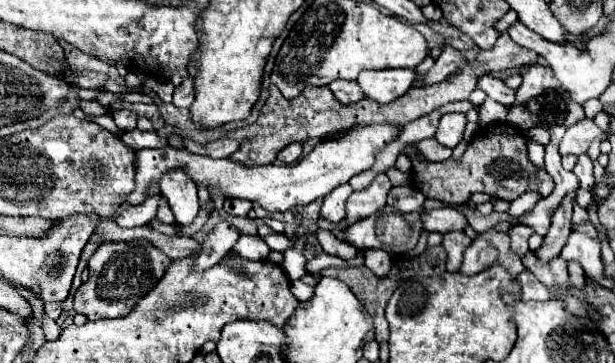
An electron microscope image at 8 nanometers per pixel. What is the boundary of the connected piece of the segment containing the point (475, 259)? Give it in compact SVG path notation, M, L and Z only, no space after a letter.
M488 229L486 233L478 235L476 241L470 243L470 247L464 251L462 269L458 269L464 275L476 275L490 265L502 265L510 275L518 275L524 271L524 265L518 255L510 249L510 235L508 231L500 229Z

